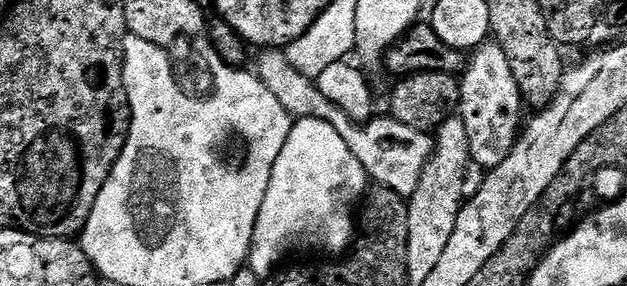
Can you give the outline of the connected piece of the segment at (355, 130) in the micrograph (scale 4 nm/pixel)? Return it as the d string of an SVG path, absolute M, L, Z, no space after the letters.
M264 50L259 56L260 61L257 62L256 68L254 67L255 75L260 77L266 90L270 90L270 94L274 94L278 102L282 102L289 116L296 120L314 118L334 126L342 142L350 146L350 154L354 154L354 158L358 158L358 162L362 162L362 166L368 171L369 181L375 182L379 187L394 190L394 194L399 196L412 197L414 190L418 190L424 165L432 156L434 140L429 133L410 130L410 126L402 126L402 122L391 118L373 118L359 124L351 120L345 112L338 110L338 106L334 106L334 102L330 102L326 94L322 94L313 77L304 76L294 66L290 66L283 51Z

